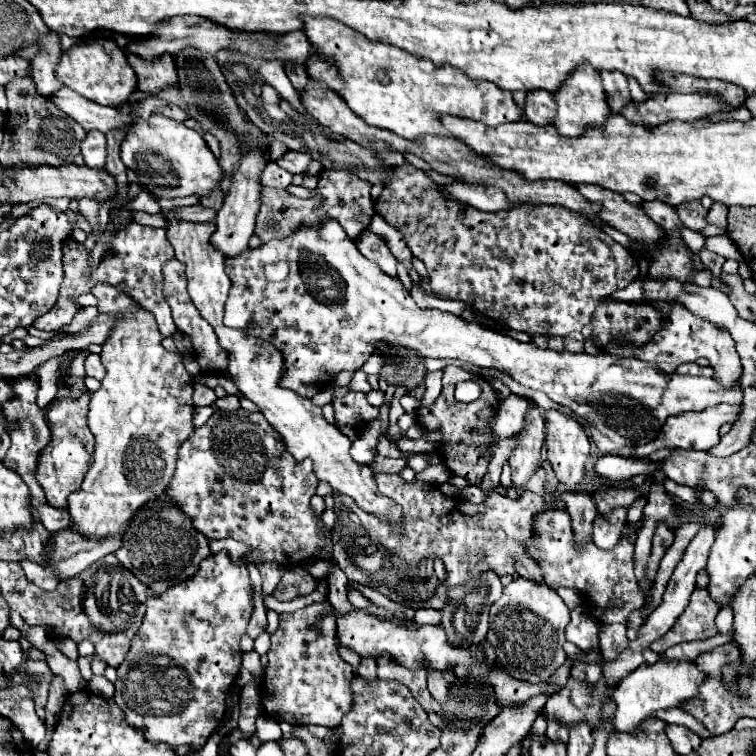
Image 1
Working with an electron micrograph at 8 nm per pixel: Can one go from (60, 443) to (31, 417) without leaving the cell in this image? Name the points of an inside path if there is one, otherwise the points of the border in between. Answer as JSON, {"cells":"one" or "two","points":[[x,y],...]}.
{"cells":"two","points":[[44,410],[49,430],[51,430],[51,440],[39,452],[35,478],[36,483],[43,489],[44,495],[47,496],[47,503]]}

